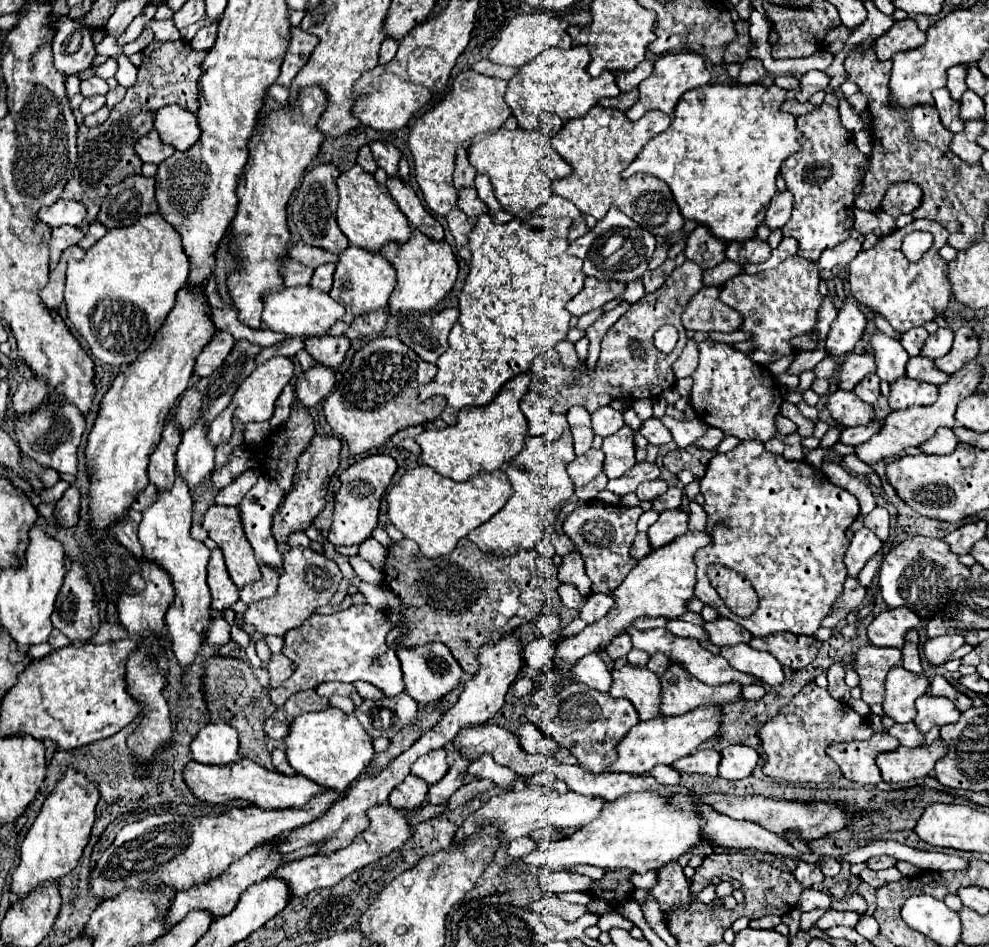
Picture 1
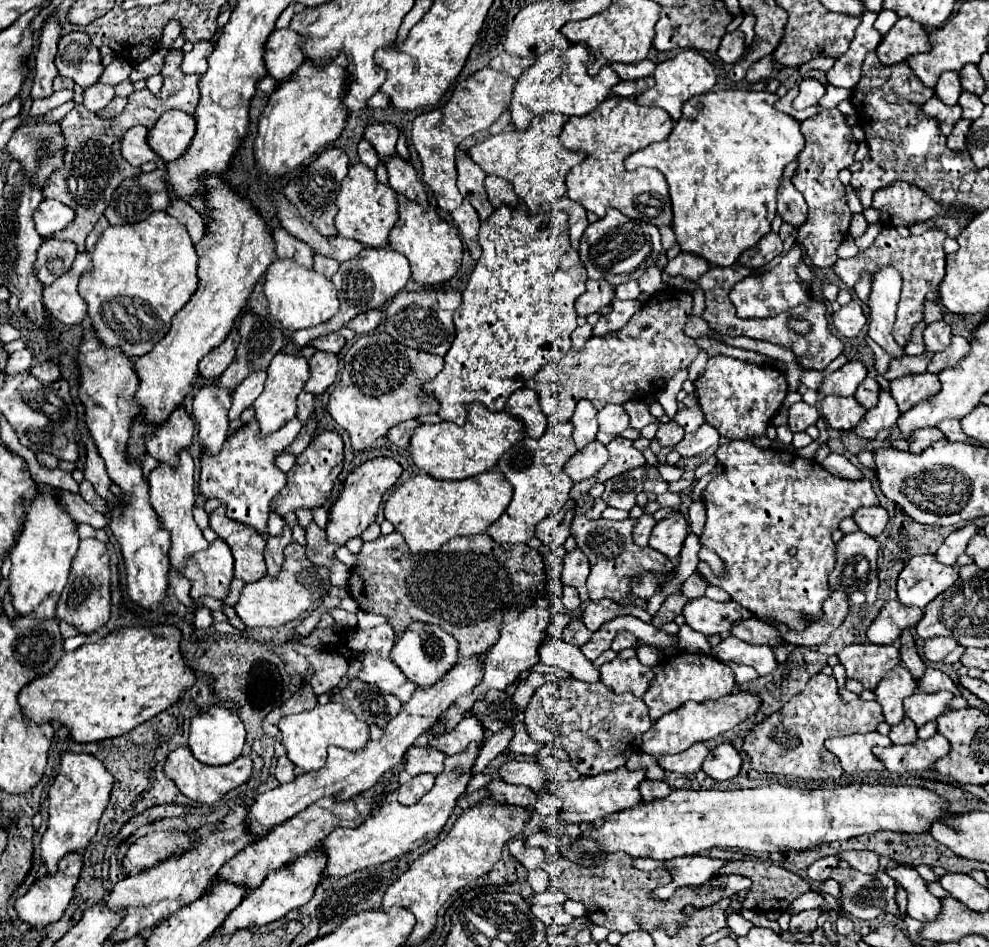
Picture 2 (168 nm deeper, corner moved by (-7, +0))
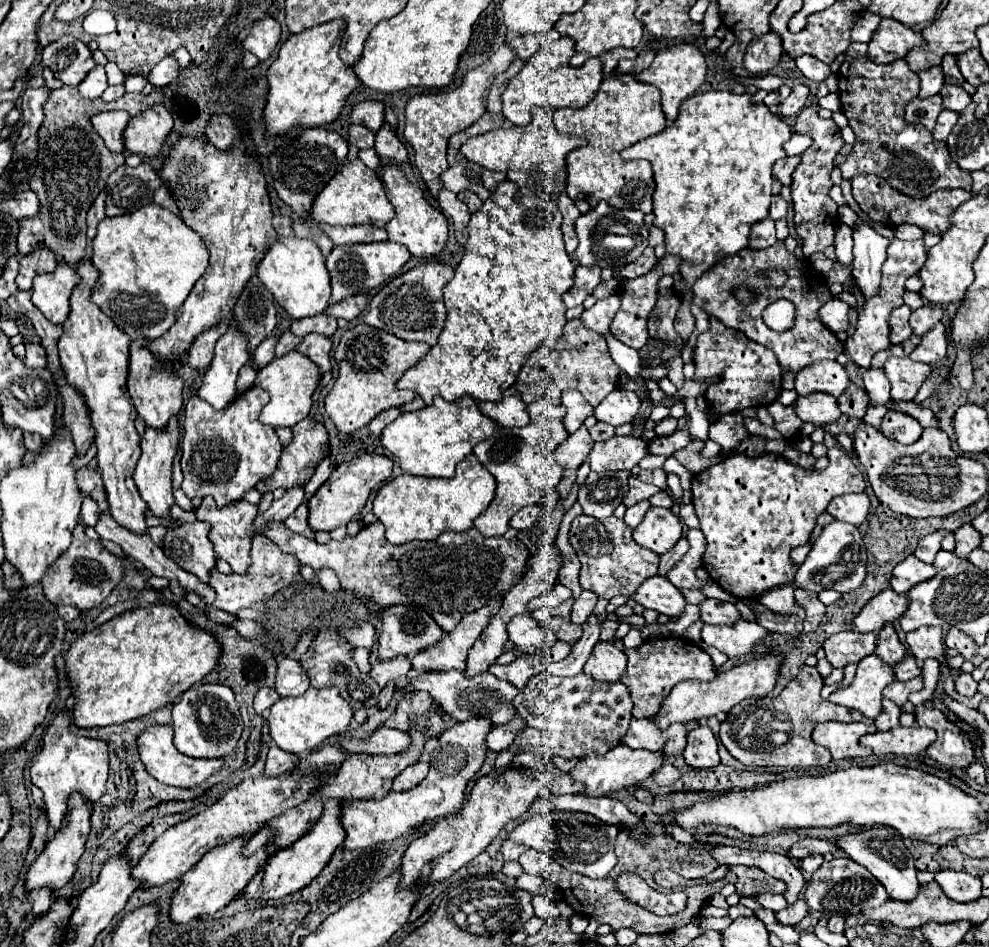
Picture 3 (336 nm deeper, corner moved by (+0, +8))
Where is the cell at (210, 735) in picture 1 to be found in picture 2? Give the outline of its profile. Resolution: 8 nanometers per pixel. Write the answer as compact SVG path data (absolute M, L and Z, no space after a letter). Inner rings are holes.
M213 706L209 712L199 714L191 720L191 734L189 734L189 748L193 756L209 766L223 766L233 762L241 756L245 744L245 728L237 714L223 706Z

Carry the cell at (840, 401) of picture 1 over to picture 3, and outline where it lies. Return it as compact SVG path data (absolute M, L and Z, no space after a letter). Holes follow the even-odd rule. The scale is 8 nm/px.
M822 392L798 396L794 402L794 408L796 408L796 416L802 422L812 422L816 426L834 422L842 416L840 408L836 408L836 398L830 398L828 394L822 394Z

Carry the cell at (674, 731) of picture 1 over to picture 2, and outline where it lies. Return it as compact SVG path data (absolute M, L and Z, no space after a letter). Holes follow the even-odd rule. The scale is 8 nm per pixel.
M735 692L731 696L725 696L719 700L707 700L703 704L687 702L687 704L683 704L683 708L669 712L653 722L653 726L647 732L647 754L653 758L663 758L667 754L679 754L683 750L691 748L691 744L695 744L695 742L713 740L719 734L723 734L723 732L739 726L747 718L751 718L759 710L759 704L761 704L759 698L749 692Z

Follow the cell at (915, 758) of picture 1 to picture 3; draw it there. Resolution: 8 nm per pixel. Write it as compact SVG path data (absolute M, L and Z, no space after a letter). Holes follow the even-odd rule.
M896 726L888 732L866 734L860 738L860 744L870 746L876 756L880 756L880 754L910 756L910 754L924 752L932 744L932 740L936 740L936 732L932 728Z

